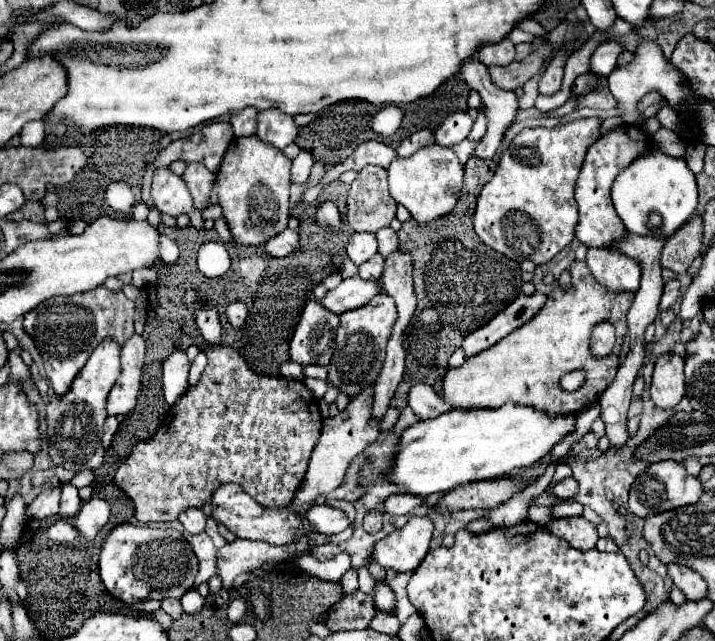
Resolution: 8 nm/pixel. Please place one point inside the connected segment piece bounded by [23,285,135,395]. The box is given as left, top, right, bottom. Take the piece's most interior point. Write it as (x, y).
(65, 330)

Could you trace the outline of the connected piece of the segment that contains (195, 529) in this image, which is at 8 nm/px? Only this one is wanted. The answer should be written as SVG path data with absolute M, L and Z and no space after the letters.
M185 509L179 517L177 517L177 521L191 533L191 535L197 535L197 533L201 533L203 529L205 529L205 513L201 511L201 509Z

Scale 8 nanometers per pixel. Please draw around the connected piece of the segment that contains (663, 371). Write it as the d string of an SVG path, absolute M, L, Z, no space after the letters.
M665 353L655 363L651 401L661 409L673 409L685 395L683 377L683 357L675 353Z

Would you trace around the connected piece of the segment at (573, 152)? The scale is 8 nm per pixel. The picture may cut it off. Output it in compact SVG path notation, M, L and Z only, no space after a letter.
M591 117L557 125L553 129L535 127L521 131L503 151L493 179L481 189L473 215L473 229L481 237L481 241L513 261L521 263L525 259L531 259L535 265L549 263L563 247L567 247L575 237L575 225L579 221L577 201L573 197L575 183L589 145L599 139L599 129L601 121L597 117Z

